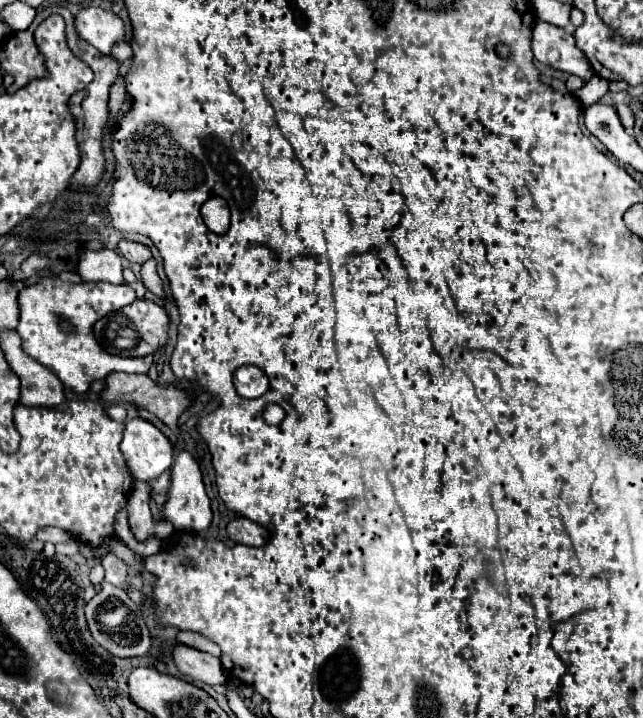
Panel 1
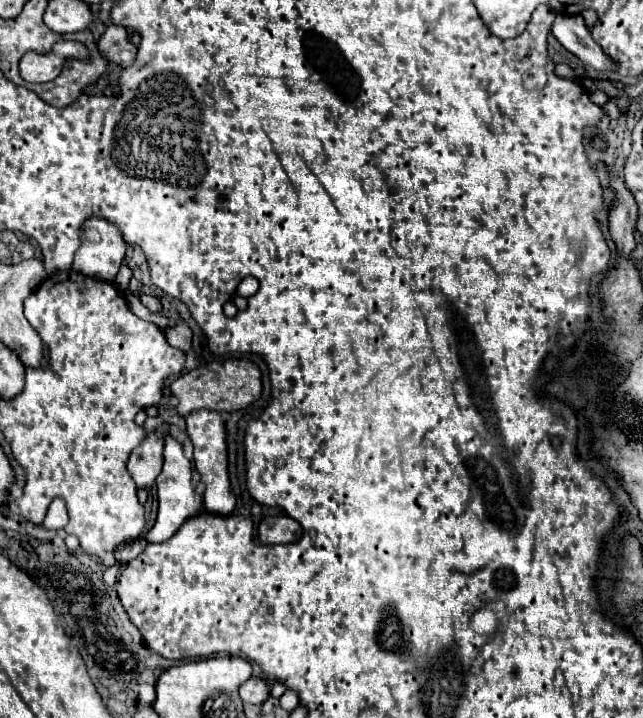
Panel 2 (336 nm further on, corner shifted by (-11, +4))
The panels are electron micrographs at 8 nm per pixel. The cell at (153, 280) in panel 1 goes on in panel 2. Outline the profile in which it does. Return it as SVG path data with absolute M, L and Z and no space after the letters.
M179 321L175 327L165 329L165 337L167 337L169 345L181 349L183 353L187 353L191 349L191 329L187 327L185 321Z

